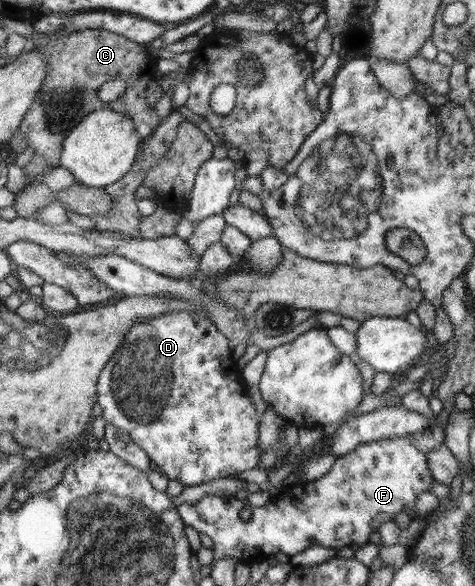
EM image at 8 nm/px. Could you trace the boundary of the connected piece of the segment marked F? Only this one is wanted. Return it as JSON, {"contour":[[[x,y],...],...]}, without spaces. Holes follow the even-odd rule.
{"contour":[[[409,433],[408,435],[404,435],[402,437],[389,437],[388,439],[380,439],[380,441],[372,441],[357,445],[357,447],[353,451],[350,451],[350,453],[344,456],[338,456],[336,462],[334,462],[333,466],[330,468],[330,471],[325,473],[322,477],[320,477],[320,479],[311,482],[291,480],[282,486],[279,497],[269,499],[268,503],[265,503],[260,507],[249,505],[246,499],[240,500],[232,494],[221,496],[209,494],[208,496],[203,496],[195,505],[187,502],[180,504],[177,507],[177,512],[180,514],[180,517],[185,525],[189,525],[192,529],[195,529],[198,532],[205,533],[208,537],[210,537],[210,539],[212,539],[213,548],[211,550],[213,551],[213,562],[210,564],[211,567],[215,561],[222,558],[235,558],[238,561],[240,559],[250,559],[250,557],[254,557],[254,559],[257,560],[266,558],[270,554],[278,552],[285,553],[287,556],[291,557],[296,555],[296,553],[304,551],[304,549],[306,549],[309,545],[313,546],[316,544],[320,544],[322,547],[326,548],[340,549],[346,546],[354,546],[357,548],[369,542],[368,538],[370,537],[370,533],[379,531],[381,523],[393,521],[397,513],[404,511],[404,507],[414,507],[414,500],[416,499],[416,496],[423,491],[427,491],[428,487],[430,487],[430,483],[435,480],[432,477],[431,469],[428,467],[428,453],[424,454],[415,447],[417,439],[414,439],[414,437],[415,434]],[[244,508],[249,508],[252,511],[251,518],[248,521],[245,521],[242,517],[240,517],[240,511]]]}

